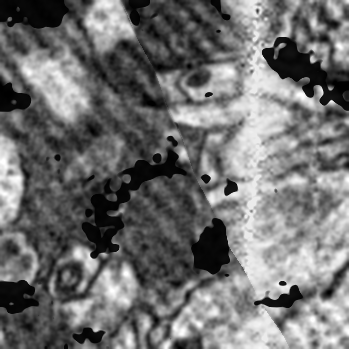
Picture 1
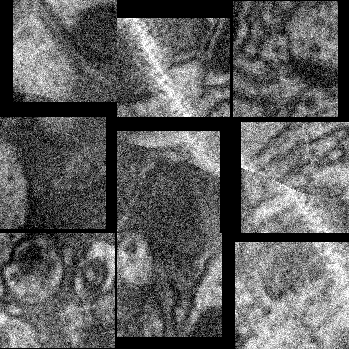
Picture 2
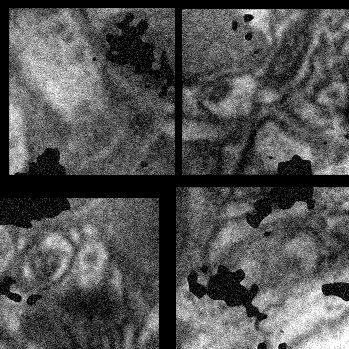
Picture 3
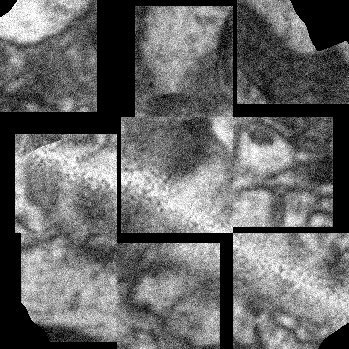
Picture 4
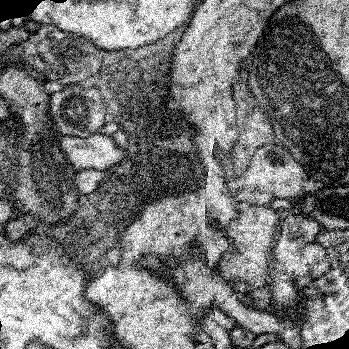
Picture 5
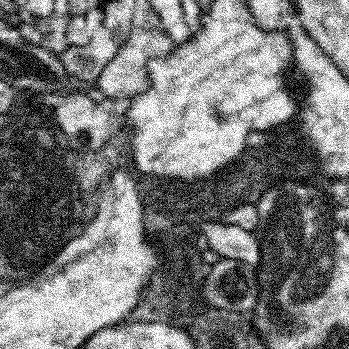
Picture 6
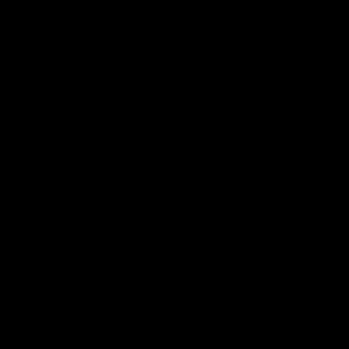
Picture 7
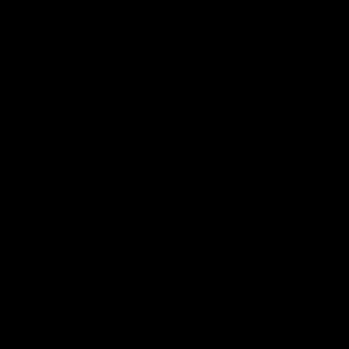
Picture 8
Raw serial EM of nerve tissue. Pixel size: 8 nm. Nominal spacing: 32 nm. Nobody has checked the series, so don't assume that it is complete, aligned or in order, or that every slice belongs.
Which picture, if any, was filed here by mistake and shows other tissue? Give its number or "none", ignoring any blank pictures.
none

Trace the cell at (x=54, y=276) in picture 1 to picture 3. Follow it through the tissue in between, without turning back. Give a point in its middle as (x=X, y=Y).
(x=48, y=261)

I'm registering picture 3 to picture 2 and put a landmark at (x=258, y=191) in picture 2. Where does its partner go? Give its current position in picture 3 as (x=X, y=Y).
(x=225, y=191)

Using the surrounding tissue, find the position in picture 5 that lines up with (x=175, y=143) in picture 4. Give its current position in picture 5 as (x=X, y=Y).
(x=168, y=170)

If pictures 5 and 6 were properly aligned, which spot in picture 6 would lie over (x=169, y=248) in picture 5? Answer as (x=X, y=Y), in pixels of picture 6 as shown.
(x=197, y=125)

